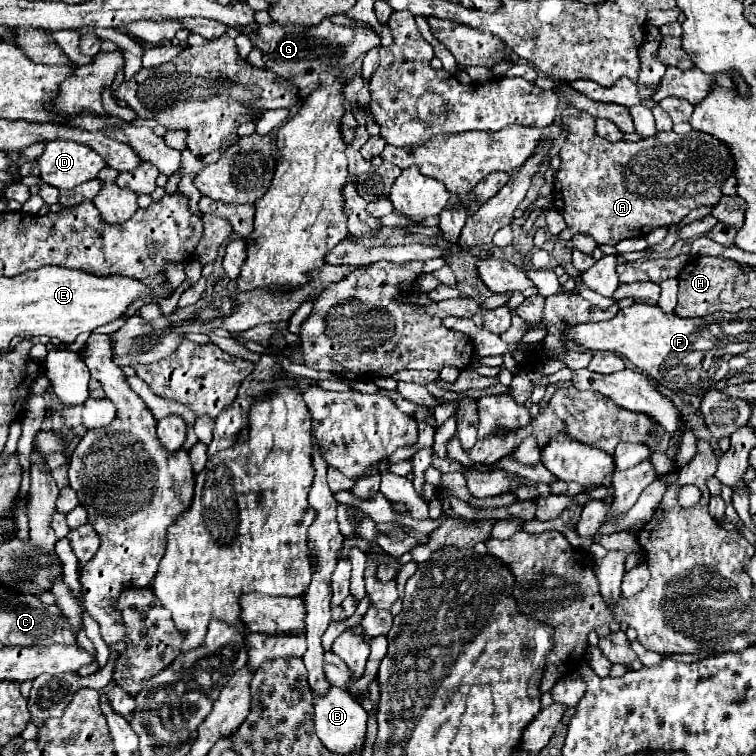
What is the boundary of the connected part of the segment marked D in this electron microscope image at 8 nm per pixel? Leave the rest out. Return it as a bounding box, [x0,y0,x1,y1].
[38,140,106,190]

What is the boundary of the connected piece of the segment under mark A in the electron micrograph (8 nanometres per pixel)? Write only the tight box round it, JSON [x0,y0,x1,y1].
[554,108,734,244]

